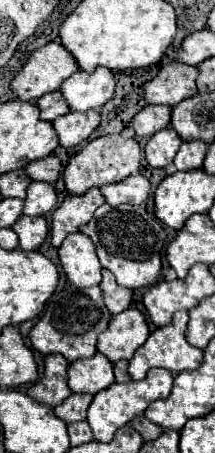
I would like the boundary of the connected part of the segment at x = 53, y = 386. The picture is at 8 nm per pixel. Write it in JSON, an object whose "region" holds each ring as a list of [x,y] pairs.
{"region":[[[48,354],[44,360],[44,378],[28,388],[28,396],[40,404],[48,406],[58,406],[62,404],[72,390],[68,388],[68,378],[66,378],[68,362],[60,354]]]}

